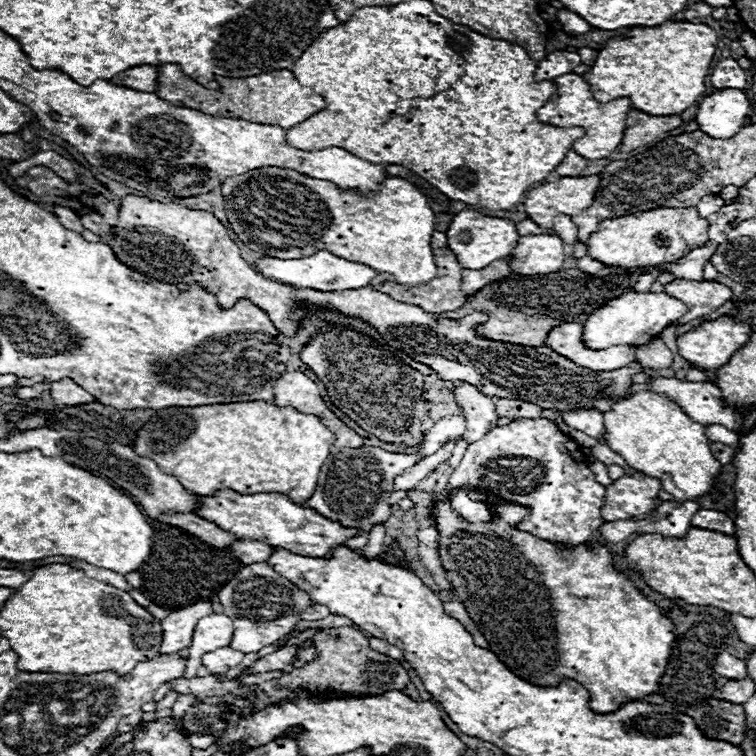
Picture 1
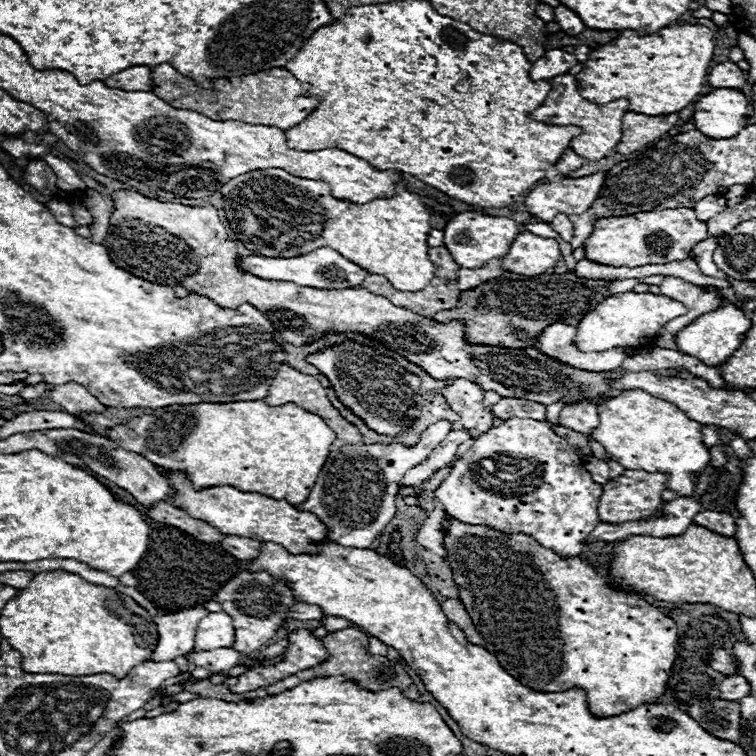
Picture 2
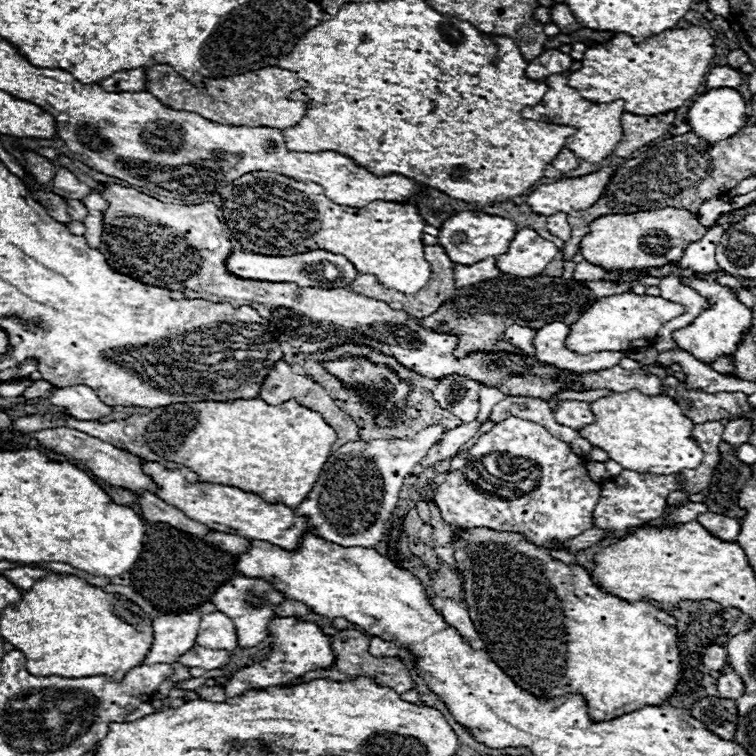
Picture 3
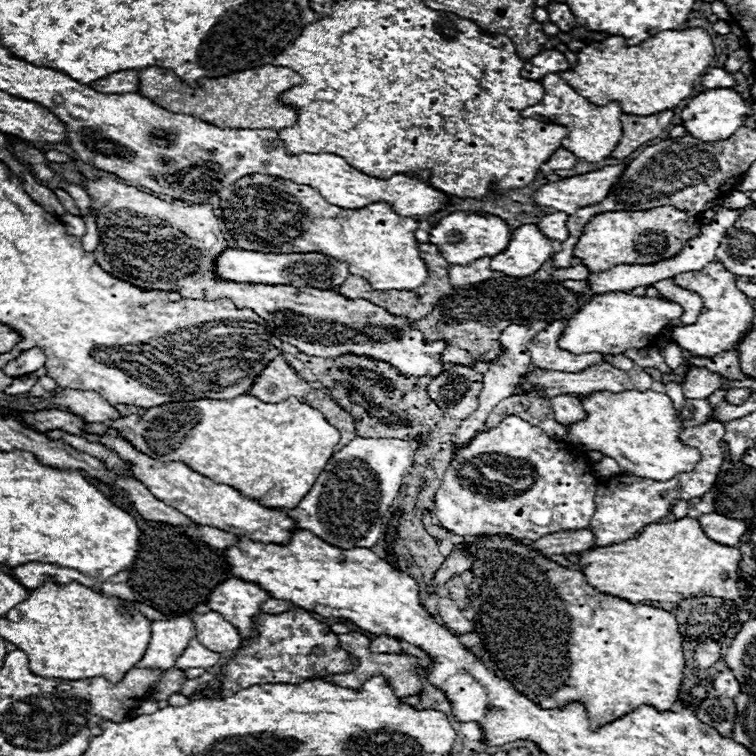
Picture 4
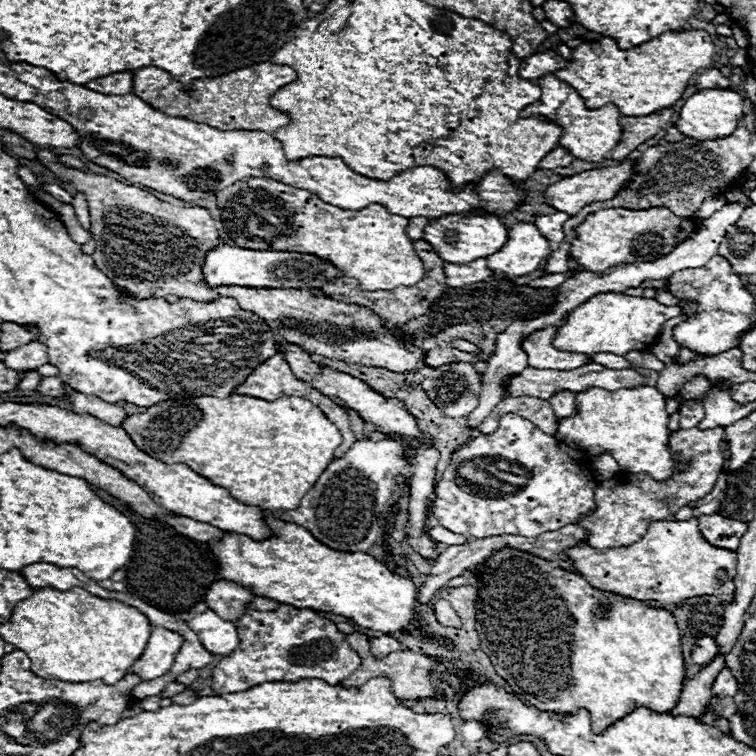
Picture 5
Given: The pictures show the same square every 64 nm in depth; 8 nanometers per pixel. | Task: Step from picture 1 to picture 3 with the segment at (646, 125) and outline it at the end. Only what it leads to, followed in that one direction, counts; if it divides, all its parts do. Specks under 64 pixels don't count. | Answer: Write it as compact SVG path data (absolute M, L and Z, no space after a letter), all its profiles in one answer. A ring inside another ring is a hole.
M624 114L622 116L622 128L624 138L618 142L614 154L628 158L634 150L646 146L654 138L660 138L672 124L676 114L656 114L656 118L642 118L636 114Z

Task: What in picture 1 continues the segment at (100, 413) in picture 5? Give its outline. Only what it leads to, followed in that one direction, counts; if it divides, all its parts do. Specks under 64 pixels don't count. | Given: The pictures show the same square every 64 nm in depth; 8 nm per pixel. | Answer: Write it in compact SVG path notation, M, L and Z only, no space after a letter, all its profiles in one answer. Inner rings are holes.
M64 378L60 382L52 382L50 396L58 406L80 406L80 404L96 402L96 398L92 398L92 394L88 394L82 386L78 386L76 382L72 382L68 378Z

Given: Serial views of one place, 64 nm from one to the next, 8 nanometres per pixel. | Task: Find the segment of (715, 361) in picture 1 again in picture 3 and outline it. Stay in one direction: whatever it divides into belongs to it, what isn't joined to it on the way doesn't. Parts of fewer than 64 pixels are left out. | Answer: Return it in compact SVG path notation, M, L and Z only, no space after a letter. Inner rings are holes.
M712 272L712 274L694 274L692 278L680 278L680 282L684 282L686 286L692 286L698 294L708 298L710 308L704 310L690 326L680 328L672 334L676 346L680 350L692 354L696 360L702 360L706 364L714 362L722 354L734 354L738 344L742 342L744 334L752 326L752 310L738 300L738 296L732 288L718 282L716 272Z

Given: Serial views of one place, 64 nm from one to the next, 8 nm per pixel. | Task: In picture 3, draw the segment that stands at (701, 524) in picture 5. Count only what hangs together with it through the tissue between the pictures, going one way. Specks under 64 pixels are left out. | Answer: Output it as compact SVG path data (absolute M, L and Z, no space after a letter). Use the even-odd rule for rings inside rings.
M706 512L706 514L700 514L696 518L712 536L720 538L720 540L726 540L726 542L736 542L738 540L738 534L740 534L740 522L734 520L734 518L728 518L728 516L722 516L722 514L714 514L714 512Z

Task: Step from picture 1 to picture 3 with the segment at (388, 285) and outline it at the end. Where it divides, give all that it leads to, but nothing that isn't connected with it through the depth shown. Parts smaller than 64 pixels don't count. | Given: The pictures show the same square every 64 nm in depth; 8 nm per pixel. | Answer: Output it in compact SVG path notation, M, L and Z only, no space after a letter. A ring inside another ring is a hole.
M426 246L426 260L430 262L432 276L430 276L428 284L426 284L422 290L418 290L416 294L404 294L404 292L398 292L398 290L386 290L386 288L382 288L380 284L374 282L374 276L372 276L372 274L364 274L364 276L356 278L356 282L350 282L350 284L348 284L348 290L356 292L356 294L364 294L364 296L368 296L368 298L376 298L376 300L380 300L380 302L388 302L388 306L392 306L394 310L404 310L404 312L410 314L412 318L418 318L418 320L420 320L420 318L426 318L426 316L434 314L446 300L450 300L452 294L454 294L454 290L456 290L454 278L452 278L456 264L448 260L446 252L444 252L440 246Z

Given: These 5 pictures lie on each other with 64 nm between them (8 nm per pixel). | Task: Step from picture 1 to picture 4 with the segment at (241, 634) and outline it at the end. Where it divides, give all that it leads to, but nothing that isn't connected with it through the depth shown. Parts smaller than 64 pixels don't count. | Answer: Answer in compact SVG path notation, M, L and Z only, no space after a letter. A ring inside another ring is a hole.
M230 578L220 582L208 596L208 606L228 618L242 636L252 636L252 618L260 612L260 604L272 598L260 586Z

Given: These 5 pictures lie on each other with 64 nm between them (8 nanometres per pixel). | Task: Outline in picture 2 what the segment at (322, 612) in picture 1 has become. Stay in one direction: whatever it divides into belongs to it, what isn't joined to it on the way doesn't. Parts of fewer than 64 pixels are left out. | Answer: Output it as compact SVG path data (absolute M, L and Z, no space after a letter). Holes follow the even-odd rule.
M298 602L296 606L292 606L292 610L288 610L288 618L296 618L296 620L312 620L322 616L324 614L318 606L308 606L306 602Z

